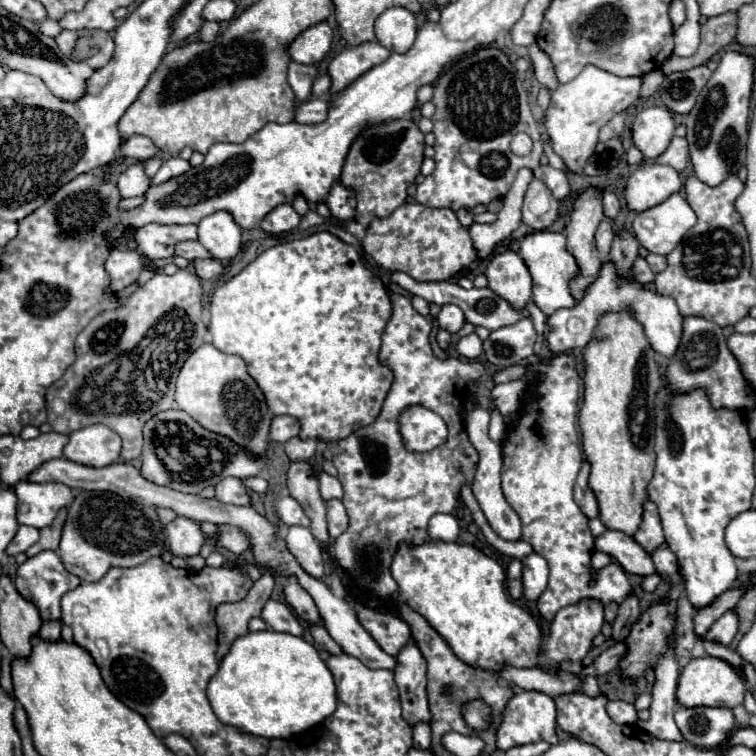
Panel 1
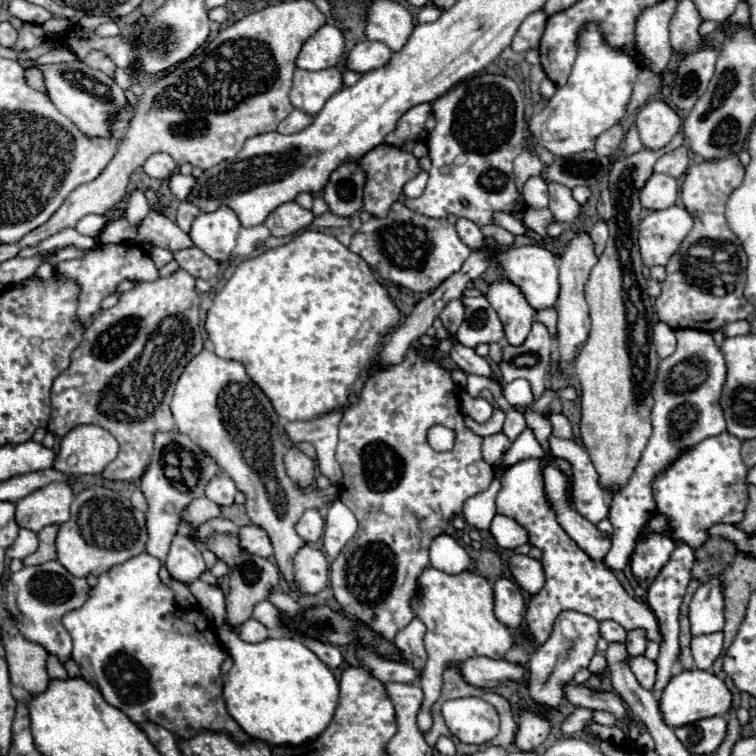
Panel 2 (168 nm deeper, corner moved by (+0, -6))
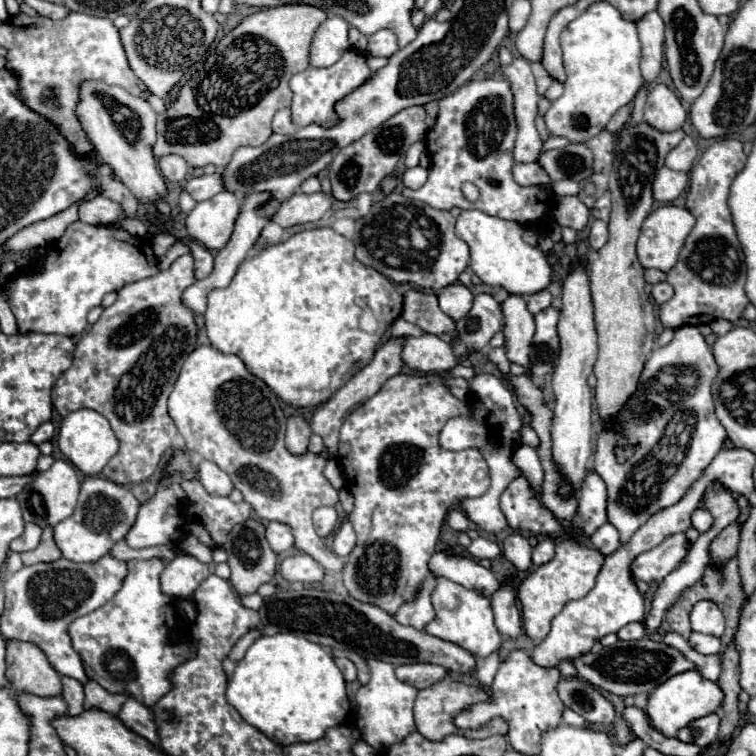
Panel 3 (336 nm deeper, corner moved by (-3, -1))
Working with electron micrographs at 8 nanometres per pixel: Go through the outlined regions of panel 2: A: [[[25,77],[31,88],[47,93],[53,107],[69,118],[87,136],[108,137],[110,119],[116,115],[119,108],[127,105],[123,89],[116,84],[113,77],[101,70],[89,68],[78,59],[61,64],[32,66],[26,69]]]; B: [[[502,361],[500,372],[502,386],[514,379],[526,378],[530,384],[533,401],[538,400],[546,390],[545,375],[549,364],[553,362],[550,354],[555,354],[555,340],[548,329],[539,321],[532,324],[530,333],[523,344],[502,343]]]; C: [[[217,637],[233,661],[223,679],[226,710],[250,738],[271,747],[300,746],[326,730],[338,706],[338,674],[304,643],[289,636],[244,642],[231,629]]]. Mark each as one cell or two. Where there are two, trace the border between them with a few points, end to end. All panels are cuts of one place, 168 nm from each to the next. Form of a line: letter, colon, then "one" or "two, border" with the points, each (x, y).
A: two, border (33, 66), (41, 74), (45, 91)
B: one
C: one

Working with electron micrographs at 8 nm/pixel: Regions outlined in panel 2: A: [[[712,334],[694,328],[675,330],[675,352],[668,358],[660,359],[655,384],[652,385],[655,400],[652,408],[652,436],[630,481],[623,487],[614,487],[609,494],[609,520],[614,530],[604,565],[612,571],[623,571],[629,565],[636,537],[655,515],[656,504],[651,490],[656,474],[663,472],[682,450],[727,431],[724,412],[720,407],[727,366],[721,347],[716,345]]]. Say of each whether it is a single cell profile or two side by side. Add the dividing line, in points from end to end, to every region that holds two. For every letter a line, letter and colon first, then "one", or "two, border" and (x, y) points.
A: one

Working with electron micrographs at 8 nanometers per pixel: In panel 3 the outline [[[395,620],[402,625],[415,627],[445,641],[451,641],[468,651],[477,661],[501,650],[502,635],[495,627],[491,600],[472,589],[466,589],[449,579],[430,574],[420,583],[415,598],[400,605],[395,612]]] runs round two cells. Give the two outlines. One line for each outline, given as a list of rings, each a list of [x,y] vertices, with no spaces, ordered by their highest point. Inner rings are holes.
[[[430,574],[426,579],[423,579],[419,590],[415,594],[415,598],[400,605],[399,609],[395,612],[395,620],[402,623],[402,625],[409,625],[419,631],[423,631],[425,626],[436,617],[432,605],[432,593],[437,579],[435,574]]]
[[[439,577],[432,593],[432,605],[436,617],[424,629],[429,635],[459,645],[471,653],[477,661],[489,657],[496,650],[503,649],[501,642],[504,643],[504,640],[495,627],[490,598]]]

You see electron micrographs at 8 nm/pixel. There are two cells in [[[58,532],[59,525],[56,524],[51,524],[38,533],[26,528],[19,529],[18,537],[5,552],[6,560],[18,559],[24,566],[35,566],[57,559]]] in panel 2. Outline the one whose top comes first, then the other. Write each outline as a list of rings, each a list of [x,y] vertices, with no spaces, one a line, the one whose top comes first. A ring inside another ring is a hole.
[[[51,524],[37,533],[39,546],[31,556],[26,556],[22,563],[24,566],[35,566],[45,564],[49,560],[57,559],[56,536],[59,525]]]
[[[21,528],[19,529],[18,537],[16,537],[16,540],[5,552],[6,560],[18,559],[22,561],[26,556],[31,556],[32,553],[36,552],[38,546],[37,533]]]

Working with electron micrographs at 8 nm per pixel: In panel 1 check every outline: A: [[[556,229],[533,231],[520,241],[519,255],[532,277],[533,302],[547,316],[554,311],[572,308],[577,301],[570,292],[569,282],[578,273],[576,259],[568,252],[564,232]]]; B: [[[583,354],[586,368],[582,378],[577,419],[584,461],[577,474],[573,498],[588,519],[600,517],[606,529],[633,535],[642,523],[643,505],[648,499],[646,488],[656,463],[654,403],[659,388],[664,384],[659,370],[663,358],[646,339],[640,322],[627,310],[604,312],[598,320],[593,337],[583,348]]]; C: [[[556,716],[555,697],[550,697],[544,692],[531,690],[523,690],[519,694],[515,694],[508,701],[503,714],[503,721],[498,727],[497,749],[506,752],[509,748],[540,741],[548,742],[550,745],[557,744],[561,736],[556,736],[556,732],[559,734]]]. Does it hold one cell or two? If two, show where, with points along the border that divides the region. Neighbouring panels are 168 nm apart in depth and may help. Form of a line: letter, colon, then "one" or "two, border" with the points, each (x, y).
A: one
B: two, border (584, 460), (586, 459), (590, 465), (588, 484), (597, 500), (599, 516)
C: one

